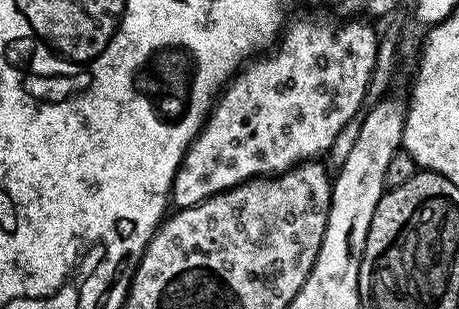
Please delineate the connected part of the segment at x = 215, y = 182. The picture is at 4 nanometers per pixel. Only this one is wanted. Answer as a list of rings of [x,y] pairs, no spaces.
[[[304,16],[293,24],[291,21],[271,51],[247,61],[233,75],[184,155],[184,163],[176,171],[170,200],[177,209],[194,206],[248,180],[279,176],[298,164],[323,157],[331,150],[334,138],[342,134],[342,126],[361,115],[364,99],[370,96],[372,87],[372,71],[376,68],[376,55],[380,49],[378,35],[367,19],[336,19],[340,20]]]

